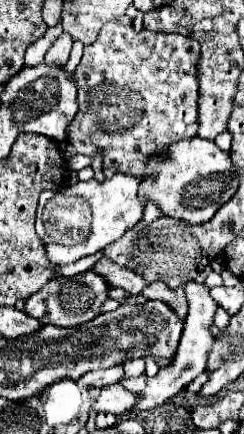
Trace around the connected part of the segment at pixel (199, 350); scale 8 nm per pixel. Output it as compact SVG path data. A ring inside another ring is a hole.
M194 281L186 283L184 287L184 293L188 297L188 317L184 321L184 333L182 333L182 339L180 339L180 347L174 355L174 361L172 365L168 367L162 367L158 371L158 375L154 379L148 379L146 381L146 387L142 391L142 397L138 399L138 403L128 411L130 415L138 415L138 413L144 413L144 411L150 411L162 403L166 403L168 399L176 397L194 377L198 377L200 373L204 373L206 369L206 359L208 359L208 351L212 347L212 333L210 333L210 325L214 321L214 313L218 309L216 301L210 297L210 289L204 287L204 285L198 285Z

